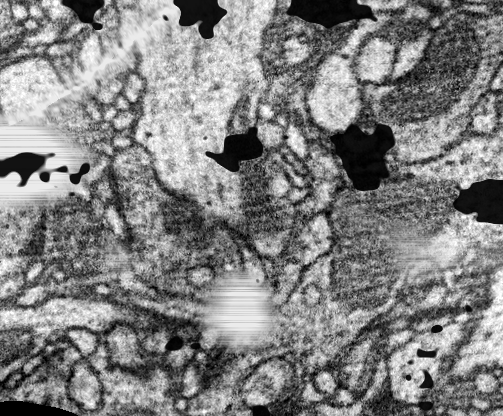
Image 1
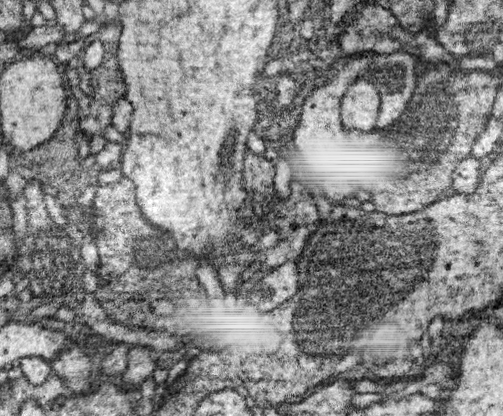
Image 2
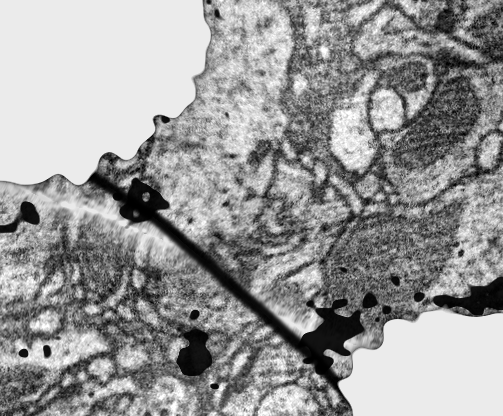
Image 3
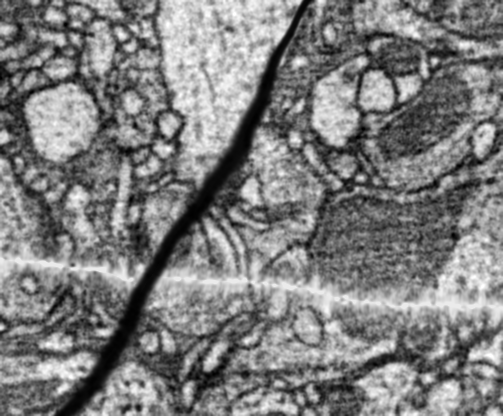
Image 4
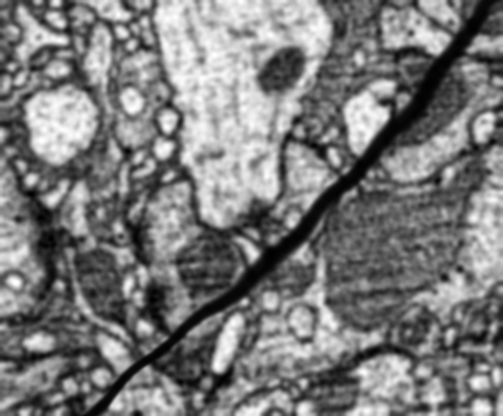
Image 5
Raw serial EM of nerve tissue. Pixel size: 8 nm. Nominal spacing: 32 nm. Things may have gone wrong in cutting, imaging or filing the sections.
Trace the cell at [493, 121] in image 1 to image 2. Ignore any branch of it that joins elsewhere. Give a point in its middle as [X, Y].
[466, 178]

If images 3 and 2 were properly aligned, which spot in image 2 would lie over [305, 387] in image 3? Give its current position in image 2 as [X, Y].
[241, 394]

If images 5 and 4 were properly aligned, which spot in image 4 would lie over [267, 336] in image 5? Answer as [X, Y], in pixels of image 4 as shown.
[270, 339]

